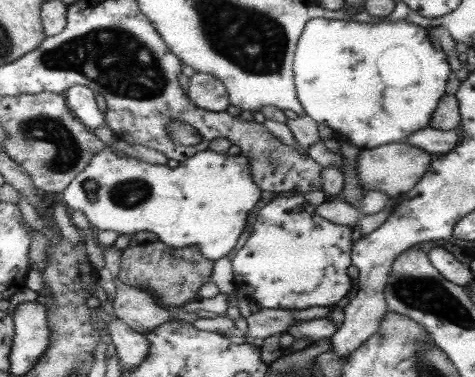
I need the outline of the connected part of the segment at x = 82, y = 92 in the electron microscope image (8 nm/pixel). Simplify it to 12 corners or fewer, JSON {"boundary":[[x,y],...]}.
{"boundary":[[76,84],[64,93],[71,110],[98,130],[108,126],[97,92]]}

